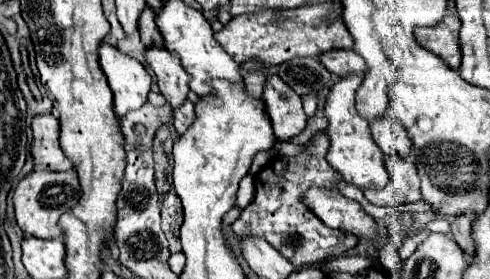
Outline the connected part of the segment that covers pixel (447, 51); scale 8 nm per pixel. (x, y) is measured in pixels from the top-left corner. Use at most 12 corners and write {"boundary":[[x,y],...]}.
{"boundary":[[460,18],[416,28],[416,42],[452,70],[460,66]]}

